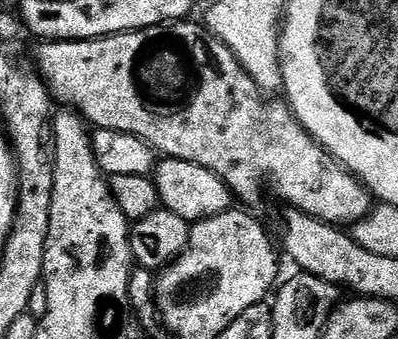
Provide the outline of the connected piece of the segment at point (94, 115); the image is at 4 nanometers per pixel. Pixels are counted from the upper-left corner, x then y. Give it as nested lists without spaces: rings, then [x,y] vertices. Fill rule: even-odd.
[[[176,21],[162,27],[146,27],[143,31],[126,31],[124,35],[107,35],[103,39],[81,39],[78,41],[47,41],[35,55],[34,66],[47,89],[51,93],[51,98],[56,104],[67,109],[74,109],[87,120],[92,128],[113,129],[121,133],[129,133],[141,137],[155,148],[160,156],[168,159],[180,159],[201,165],[215,174],[220,181],[231,190],[232,196],[243,203],[255,203],[263,195],[263,182],[271,186],[271,191],[279,199],[287,202],[288,208],[296,211],[304,211],[314,219],[321,220],[322,223],[334,223],[336,225],[354,225],[360,219],[364,219],[373,209],[373,196],[364,187],[363,183],[355,178],[343,164],[339,163],[333,156],[323,148],[319,142],[310,135],[295,119],[295,114],[291,112],[286,102],[266,103],[264,92],[260,91],[255,82],[249,77],[247,70],[237,61],[237,57],[230,49],[223,44],[218,37],[207,30],[202,22],[191,23],[192,21]]]

